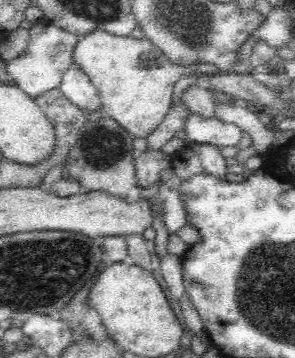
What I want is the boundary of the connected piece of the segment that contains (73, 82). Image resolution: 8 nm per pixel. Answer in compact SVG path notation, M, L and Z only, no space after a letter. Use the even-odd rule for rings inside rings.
M72 64L65 72L59 91L71 101L71 104L89 113L102 108L102 102L95 85L75 64Z

